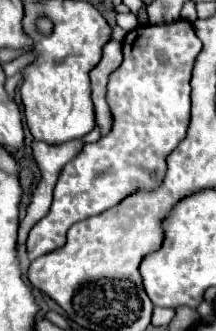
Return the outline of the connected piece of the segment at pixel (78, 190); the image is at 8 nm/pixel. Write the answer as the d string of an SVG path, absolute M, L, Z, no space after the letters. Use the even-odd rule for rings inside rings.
M178 20L174 24L162 24L162 26L148 24L144 28L132 30L126 36L124 62L116 72L112 72L108 82L108 104L114 116L114 128L98 142L86 144L82 152L62 168L54 188L54 200L48 216L44 216L38 224L34 224L28 234L26 248L30 260L54 252L58 246L64 246L66 232L72 224L116 206L126 194L132 194L134 190L156 188L158 170L162 182L162 176L166 172L166 156L178 146L178 140L184 140L190 124L190 78L198 52L200 52L200 40L192 24L186 20Z

